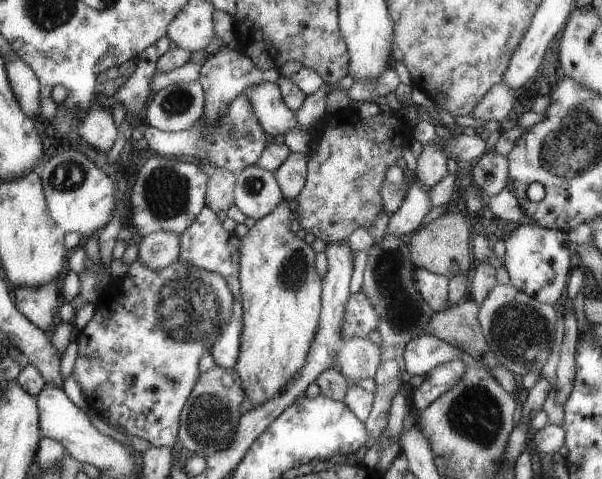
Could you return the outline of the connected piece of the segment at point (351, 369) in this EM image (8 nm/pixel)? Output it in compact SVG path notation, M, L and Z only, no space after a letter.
M343 337L336 349L338 371L351 381L373 378L380 363L380 348L368 339Z

